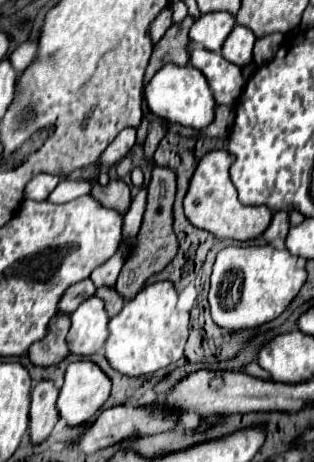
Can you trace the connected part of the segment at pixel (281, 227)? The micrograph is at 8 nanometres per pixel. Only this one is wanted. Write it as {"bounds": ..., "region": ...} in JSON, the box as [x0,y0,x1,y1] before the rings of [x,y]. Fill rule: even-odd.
{"bounds":[263,210,289,242],"region":[[[279,210],[279,212],[273,214],[273,220],[271,220],[269,228],[263,232],[263,238],[265,238],[267,242],[271,242],[271,240],[277,238],[277,236],[285,238],[285,236],[287,236],[287,230],[289,230],[289,218],[287,218],[287,212]]]}

